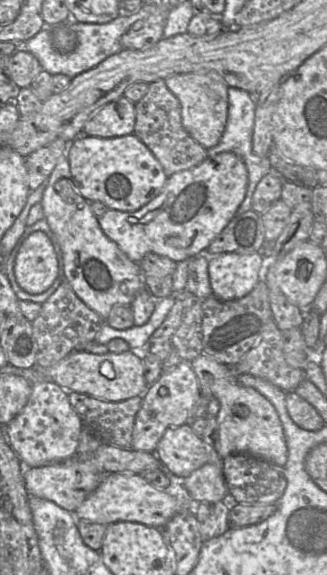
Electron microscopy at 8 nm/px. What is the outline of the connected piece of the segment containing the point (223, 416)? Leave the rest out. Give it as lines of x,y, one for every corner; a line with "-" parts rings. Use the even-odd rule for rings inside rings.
203,354
191,361
201,395
216,398
220,408
216,419
219,425
218,454
223,459
232,454
248,454
273,464
284,466
288,450
283,427
272,403
252,387
237,383
230,366

